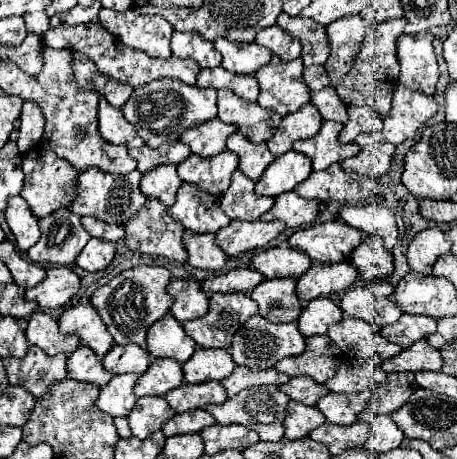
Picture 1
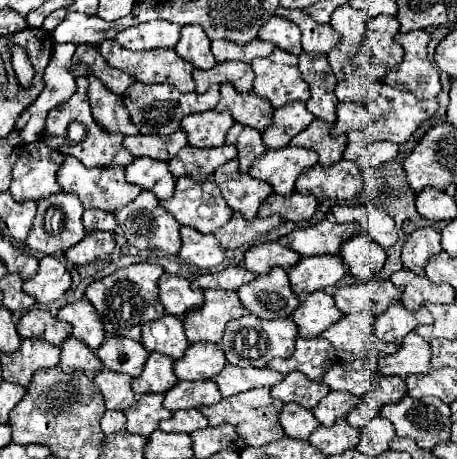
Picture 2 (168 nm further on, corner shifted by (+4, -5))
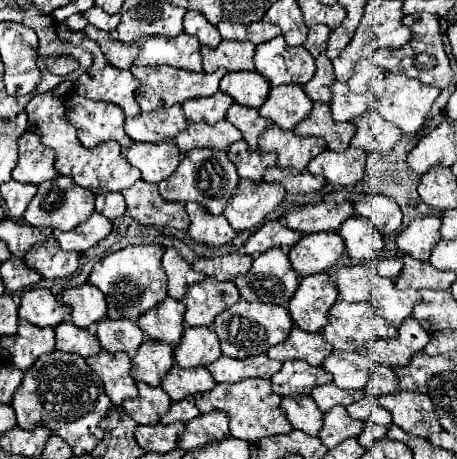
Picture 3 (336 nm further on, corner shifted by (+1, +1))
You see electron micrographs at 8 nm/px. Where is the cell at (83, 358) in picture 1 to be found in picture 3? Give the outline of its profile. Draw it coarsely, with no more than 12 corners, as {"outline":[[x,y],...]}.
{"outline":[[65,320],[55,328],[57,350],[97,356],[99,340]]}

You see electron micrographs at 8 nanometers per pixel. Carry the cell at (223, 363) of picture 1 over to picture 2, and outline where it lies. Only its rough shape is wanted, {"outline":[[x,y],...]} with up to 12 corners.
{"outline":[[194,342],[174,362],[178,380],[208,380],[224,368],[224,352]]}

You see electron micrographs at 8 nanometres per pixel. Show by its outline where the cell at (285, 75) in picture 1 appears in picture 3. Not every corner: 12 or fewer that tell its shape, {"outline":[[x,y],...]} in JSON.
{"outline":[[283,36],[255,50],[255,68],[271,86],[305,86],[313,56]]}

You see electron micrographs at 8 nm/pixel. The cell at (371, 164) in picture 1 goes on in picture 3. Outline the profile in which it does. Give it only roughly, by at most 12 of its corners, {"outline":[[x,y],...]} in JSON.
{"outline":[[367,110],[355,122],[353,148],[389,152],[403,132]]}

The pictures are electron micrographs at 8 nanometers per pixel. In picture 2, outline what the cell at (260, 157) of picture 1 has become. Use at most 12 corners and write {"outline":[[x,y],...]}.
{"outline":[[240,122],[226,134],[238,148],[240,170],[266,152],[258,130]]}

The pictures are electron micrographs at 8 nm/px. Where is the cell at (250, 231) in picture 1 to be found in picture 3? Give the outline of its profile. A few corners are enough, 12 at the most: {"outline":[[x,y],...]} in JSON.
{"outline":[[241,180],[225,208],[235,232],[263,226],[281,184]]}

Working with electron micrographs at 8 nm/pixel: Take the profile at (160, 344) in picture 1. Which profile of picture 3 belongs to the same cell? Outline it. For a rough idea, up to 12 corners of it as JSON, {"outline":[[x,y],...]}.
{"outline":[[167,298],[137,324],[147,338],[177,346],[185,330],[181,300]]}

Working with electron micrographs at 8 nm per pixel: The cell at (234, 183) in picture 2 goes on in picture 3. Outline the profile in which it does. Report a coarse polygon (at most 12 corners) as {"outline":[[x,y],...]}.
{"outline":[[247,142],[227,152],[241,180],[259,184],[275,154],[249,152]]}

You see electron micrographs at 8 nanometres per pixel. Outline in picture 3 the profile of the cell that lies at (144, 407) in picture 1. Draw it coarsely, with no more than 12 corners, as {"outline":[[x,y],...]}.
{"outline":[[139,382],[139,396],[123,402],[137,424],[157,424],[171,408],[161,386]]}

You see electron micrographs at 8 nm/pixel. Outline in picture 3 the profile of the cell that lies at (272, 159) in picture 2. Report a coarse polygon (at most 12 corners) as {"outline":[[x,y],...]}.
{"outline":[[271,126],[257,152],[275,152],[279,168],[305,172],[327,146],[317,136],[303,138]]}

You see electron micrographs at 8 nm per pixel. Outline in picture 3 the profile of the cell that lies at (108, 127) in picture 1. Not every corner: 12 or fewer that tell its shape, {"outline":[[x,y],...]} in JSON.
{"outline":[[87,38],[93,68],[75,82],[75,92],[139,116],[137,80],[113,68]]}

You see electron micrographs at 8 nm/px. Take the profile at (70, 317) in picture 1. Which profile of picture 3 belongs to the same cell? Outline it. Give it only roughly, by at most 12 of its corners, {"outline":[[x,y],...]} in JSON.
{"outline":[[91,284],[67,288],[73,324],[91,330],[105,318],[105,296]]}

